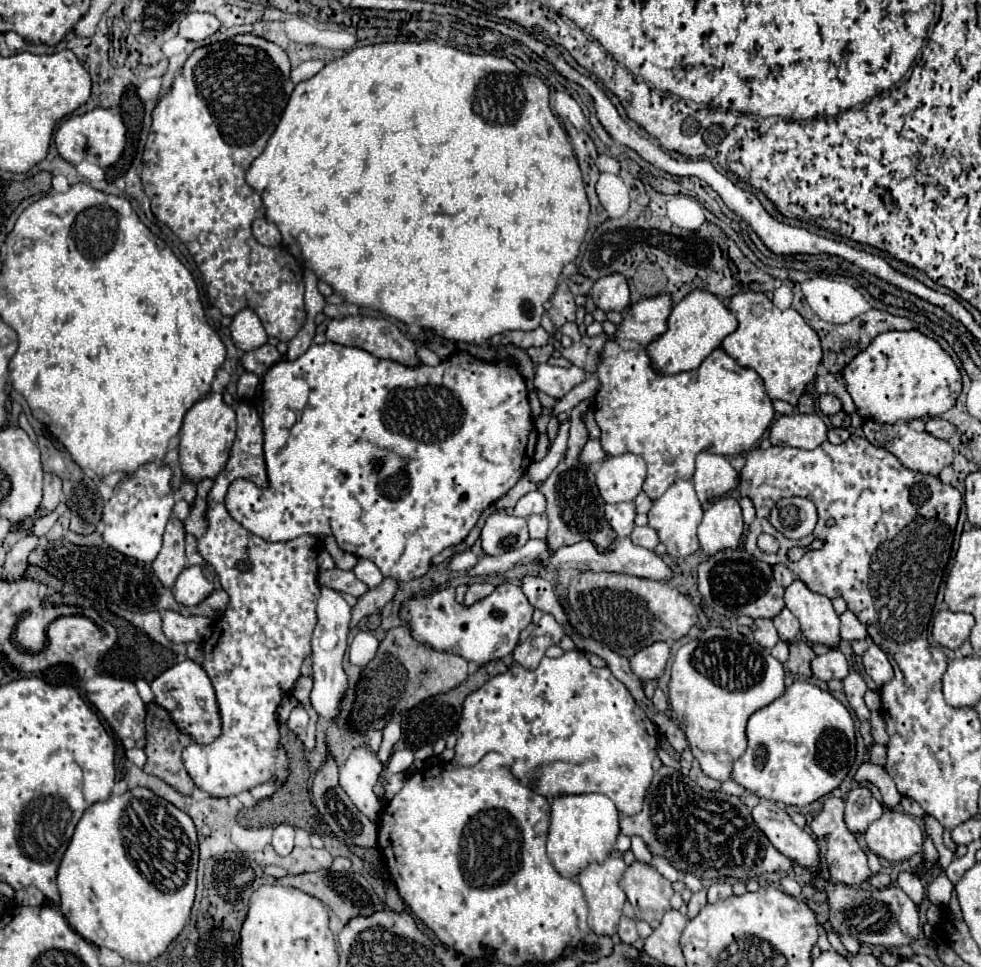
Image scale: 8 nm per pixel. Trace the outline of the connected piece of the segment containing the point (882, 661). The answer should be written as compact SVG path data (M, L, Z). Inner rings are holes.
M870 644L870 648L866 650L866 654L862 658L864 658L866 674L876 682L878 688L882 688L886 682L890 682L894 678L894 670L892 670L890 660L876 644Z

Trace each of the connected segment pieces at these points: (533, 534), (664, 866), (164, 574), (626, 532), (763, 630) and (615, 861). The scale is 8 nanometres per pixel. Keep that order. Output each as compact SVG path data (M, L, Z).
M536 514L528 518L528 530L530 530L530 538L546 538L548 532L548 518L546 514Z
M654 856L654 860L652 860L652 864L656 866L656 870L664 876L664 878L668 878L668 880L678 880L678 870L672 866L672 864L668 864L664 858L660 858L660 856Z
M170 518L164 532L164 544L160 554L156 556L152 570L156 578L166 586L172 588L178 574L186 568L186 552L184 552L184 524L176 518Z
M634 502L606 504L606 518L608 518L610 526L614 528L614 532L618 534L618 538L630 536L632 528L634 528L634 518L636 518Z
M758 618L758 620L754 620L752 632L754 632L756 642L758 642L762 648L774 648L776 642L780 640L780 638L778 638L778 632L776 632L776 628L774 628L774 624L772 624L772 620L768 620L768 618Z
M610 856L602 864L590 864L578 876L578 884L582 886L586 902L588 902L588 908L590 908L588 924L600 936L614 936L618 932L618 922L622 918L622 906L626 902L624 890L620 888L620 880L622 880L624 870L626 870L624 860L620 856Z

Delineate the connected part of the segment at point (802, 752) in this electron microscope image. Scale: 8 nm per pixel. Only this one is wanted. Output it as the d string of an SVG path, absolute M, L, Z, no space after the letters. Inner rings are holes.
M794 682L772 704L756 710L746 728L764 732L772 746L764 750L748 750L760 752L760 756L746 756L748 752L744 752L734 762L732 778L758 798L784 802L788 806L808 806L838 788L856 758L856 728L850 712L830 692L808 682ZM740 764L748 764L748 770L754 774L740 778Z

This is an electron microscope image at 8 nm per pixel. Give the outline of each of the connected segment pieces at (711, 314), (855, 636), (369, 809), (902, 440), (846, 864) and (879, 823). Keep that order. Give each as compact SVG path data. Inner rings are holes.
M694 290L690 292L682 302L678 302L670 316L668 316L668 328L664 334L660 334L656 340L652 340L646 346L646 354L650 358L650 366L658 374L678 374L696 370L700 362L722 344L722 340L736 330L736 318L726 308L724 302L720 302L714 294L706 290Z
M846 610L842 616L840 616L840 636L844 640L864 640L868 638L868 632L866 632L866 626L856 618L856 614L852 614L850 610Z
M356 748L346 764L340 768L340 786L350 796L354 806L378 820L380 804L374 794L374 784L382 774L382 764L376 754L370 754L368 748Z
M866 420L864 424L864 436L874 444L882 446L888 452L892 452L906 468L920 472L920 474L932 474L938 476L944 466L952 464L952 446L946 440L938 440L928 432L916 432L912 430L906 422L896 422L896 424L878 424L874 420Z
M830 798L826 804L824 804L824 810L812 820L812 832L814 836L822 838L826 836L828 842L826 842L826 864L828 864L828 870L830 877L842 884L848 886L860 886L862 882L866 882L870 878L870 868L868 868L868 860L866 860L866 854L862 852L862 848L858 846L858 840L852 832L848 832L846 824L844 824L844 800L842 798ZM826 808L840 808L840 810L826 810Z
M884 810L884 814L868 826L864 836L876 856L894 862L908 860L922 852L924 842L918 820L898 810Z

